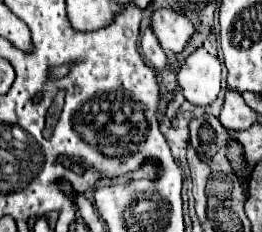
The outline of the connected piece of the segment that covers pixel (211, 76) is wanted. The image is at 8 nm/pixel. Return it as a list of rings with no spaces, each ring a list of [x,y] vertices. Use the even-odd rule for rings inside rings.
[[[203,46],[187,56],[185,64],[177,72],[177,82],[183,90],[183,96],[197,104],[209,104],[217,98],[221,88],[221,62],[217,56],[211,56]]]

